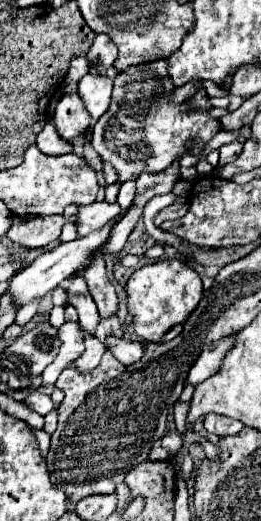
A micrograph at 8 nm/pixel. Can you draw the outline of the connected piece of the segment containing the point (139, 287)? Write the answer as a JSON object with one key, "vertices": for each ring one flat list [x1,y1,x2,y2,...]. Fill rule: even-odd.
{"vertices":[[157,259,137,269,127,285,127,311,133,317,133,329,143,341,161,341,163,333,177,323,185,323,203,295,203,283,195,269,177,259]]}

